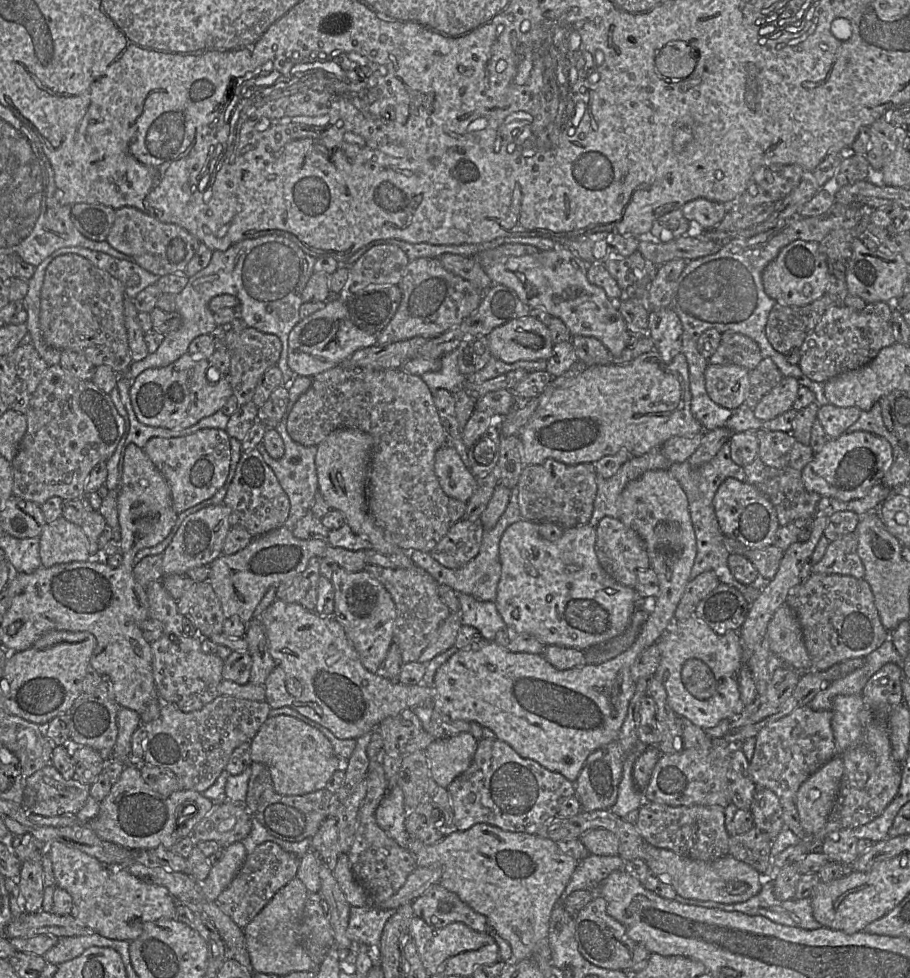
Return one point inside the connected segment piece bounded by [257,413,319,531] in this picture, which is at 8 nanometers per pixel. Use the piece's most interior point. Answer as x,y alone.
296,472

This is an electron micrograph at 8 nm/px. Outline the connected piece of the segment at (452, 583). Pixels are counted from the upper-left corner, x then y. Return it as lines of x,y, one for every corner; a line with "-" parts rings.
517,485
511,489
509,503
497,524
489,530
484,530
480,549
475,558
465,566
458,569
450,569
441,565
431,557
429,552
421,550
408,551
410,559
414,564
426,570
439,584
451,587
456,593
464,593
481,601
494,602
497,595
497,586
501,577
501,562
499,557
499,543
505,530
513,523
522,519
518,503

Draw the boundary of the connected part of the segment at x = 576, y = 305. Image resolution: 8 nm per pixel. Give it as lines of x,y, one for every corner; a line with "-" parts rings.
562,246
532,255
507,256
482,267
493,284
501,284
516,293
519,299
530,308
543,308
552,317
563,321
572,336
591,336
597,338
615,358
622,354
632,341
627,324
621,315
617,302
612,301
604,289
591,284
587,279
587,264

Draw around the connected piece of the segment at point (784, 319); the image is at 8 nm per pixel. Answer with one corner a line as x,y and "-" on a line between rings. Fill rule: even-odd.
827,293
814,302
800,307
776,302
765,326
767,339
772,347
782,354
793,348
800,348
807,335
834,304

